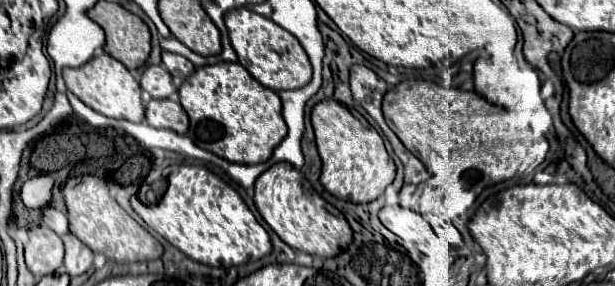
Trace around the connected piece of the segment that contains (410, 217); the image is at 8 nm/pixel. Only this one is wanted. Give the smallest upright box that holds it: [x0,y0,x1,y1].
[380,206,434,244]

